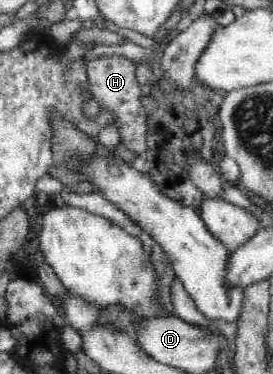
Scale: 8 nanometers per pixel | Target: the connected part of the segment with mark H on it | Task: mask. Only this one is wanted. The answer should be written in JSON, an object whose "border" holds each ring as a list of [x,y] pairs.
{"border":[[[99,55],[87,64],[87,77],[92,97],[100,106],[109,108],[114,116],[112,125],[119,132],[120,144],[137,157],[144,157],[148,148],[148,117],[141,102],[142,89],[137,81],[136,66],[136,62],[122,55]]]}

